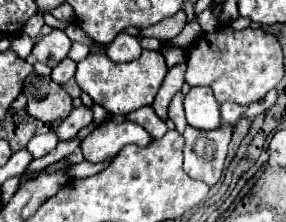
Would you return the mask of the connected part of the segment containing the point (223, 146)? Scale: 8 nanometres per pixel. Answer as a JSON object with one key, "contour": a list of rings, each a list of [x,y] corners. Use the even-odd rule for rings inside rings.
{"contour":[[[186,126],[182,136],[184,136],[184,172],[190,178],[214,186],[224,170],[232,128],[218,126],[214,130],[202,132],[198,128]]]}

